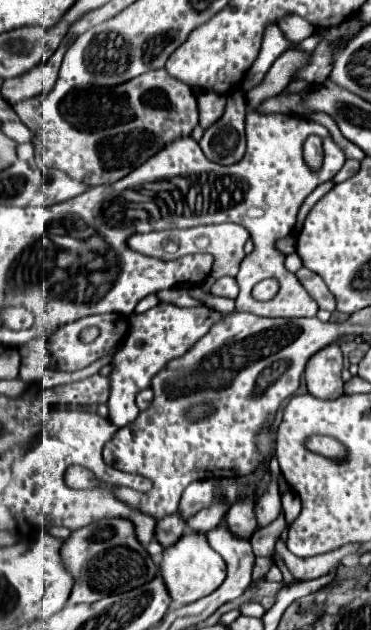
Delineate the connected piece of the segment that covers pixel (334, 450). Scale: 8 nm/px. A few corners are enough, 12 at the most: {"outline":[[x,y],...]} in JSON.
{"outline":[[313,435],[309,451],[340,461],[345,447],[329,435]]}

